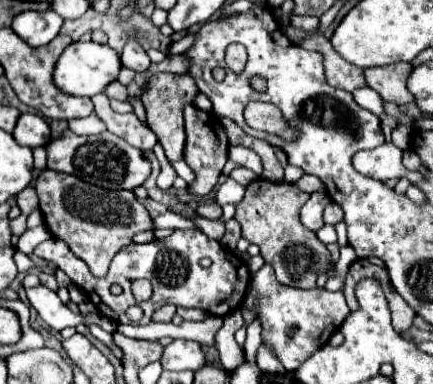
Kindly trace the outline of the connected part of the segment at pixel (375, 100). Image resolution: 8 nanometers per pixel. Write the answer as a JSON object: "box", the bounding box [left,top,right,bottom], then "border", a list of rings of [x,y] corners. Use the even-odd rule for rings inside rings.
{"box":[352,87,386,117],"border":[[[360,87],[360,89],[352,91],[352,97],[354,97],[354,101],[356,101],[360,107],[372,111],[376,117],[384,117],[384,115],[386,115],[382,97],[380,97],[374,89],[370,89],[370,87]]]}

